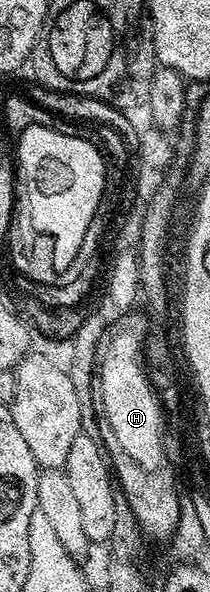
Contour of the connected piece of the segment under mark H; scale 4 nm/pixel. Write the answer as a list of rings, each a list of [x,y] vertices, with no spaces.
[[[133,311],[133,321],[129,321],[129,325],[121,329],[121,337],[109,345],[109,357],[105,357],[105,389],[99,393],[99,405],[109,405],[109,417],[113,417],[113,429],[117,429],[121,445],[125,445],[133,458],[141,461],[141,465],[154,466],[167,449],[163,444],[163,435],[161,439],[163,405],[151,384],[146,358],[143,356],[146,330],[142,314]]]

